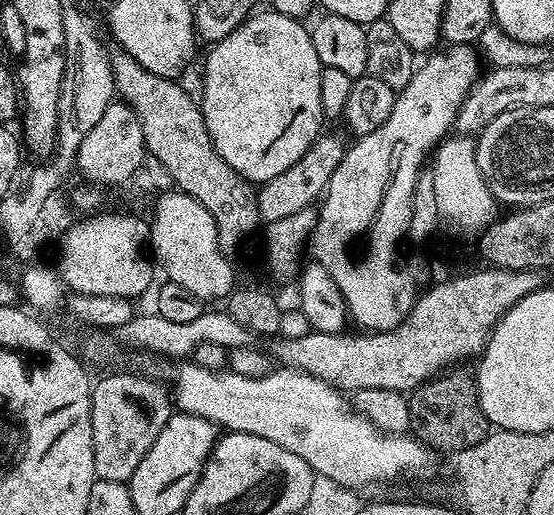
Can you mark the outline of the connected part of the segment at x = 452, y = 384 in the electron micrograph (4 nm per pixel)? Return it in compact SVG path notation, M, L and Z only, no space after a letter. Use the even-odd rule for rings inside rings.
M452 368L438 378L423 382L416 390L410 391L407 398L411 417L410 433L435 452L464 450L473 444L481 444L489 433L489 423L479 403L474 377L459 369L463 368Z

